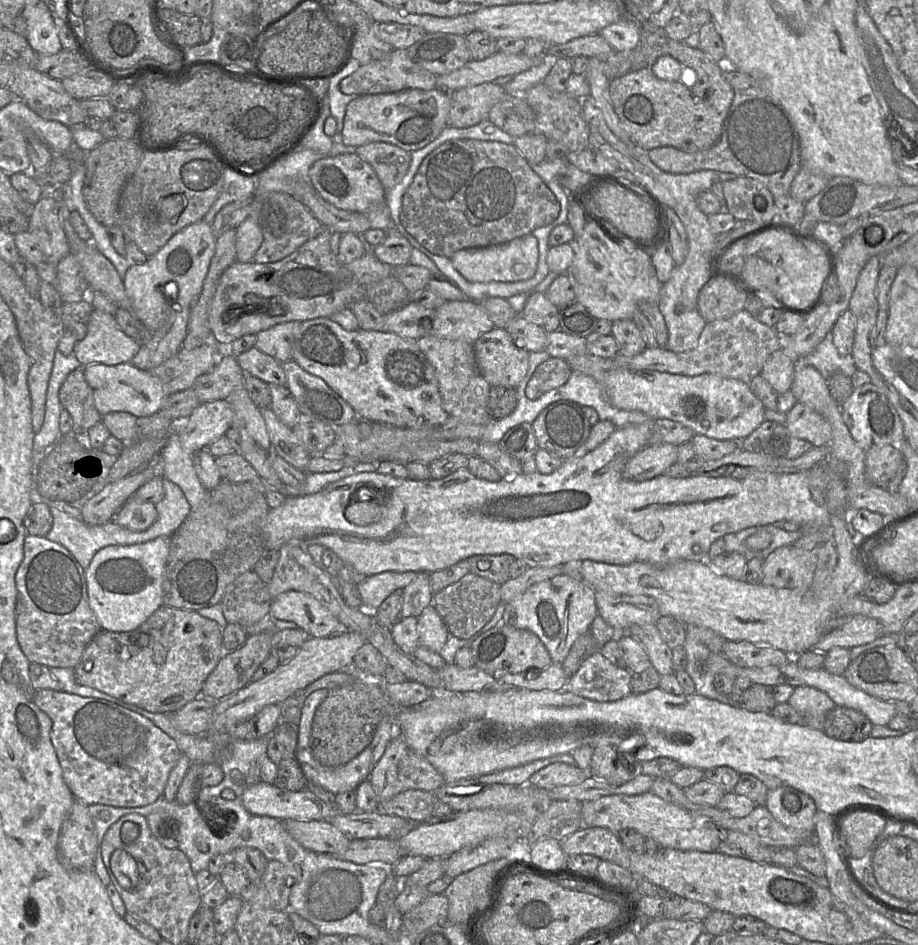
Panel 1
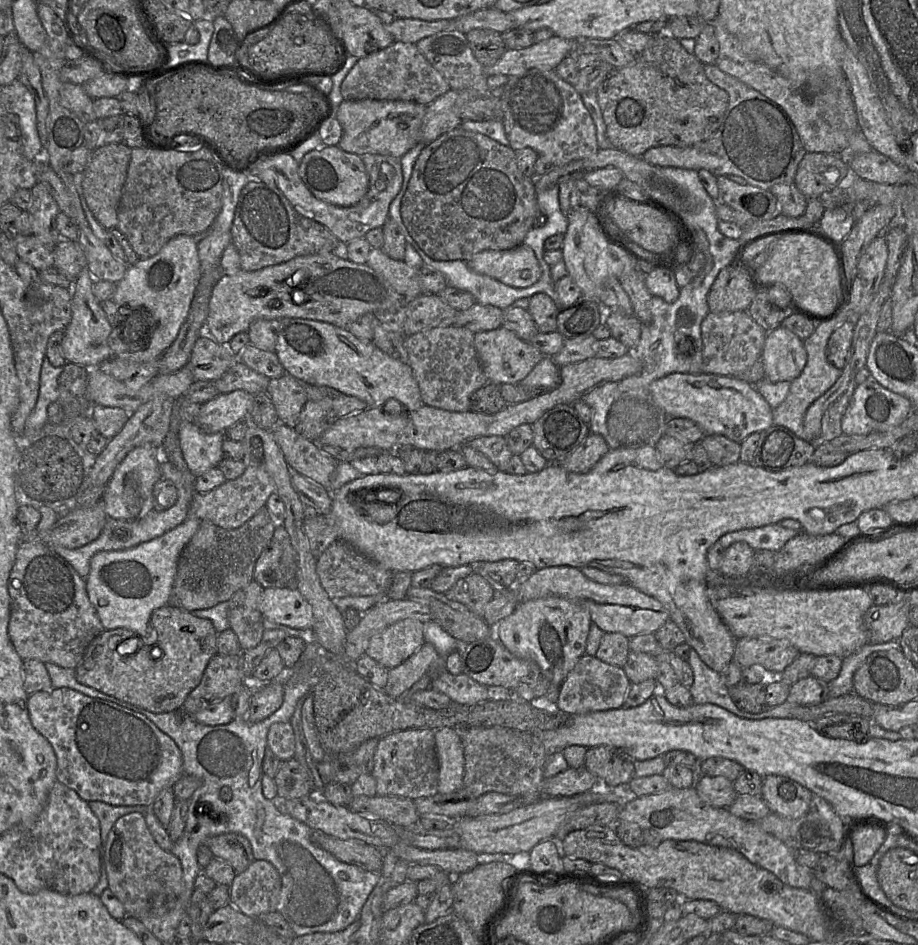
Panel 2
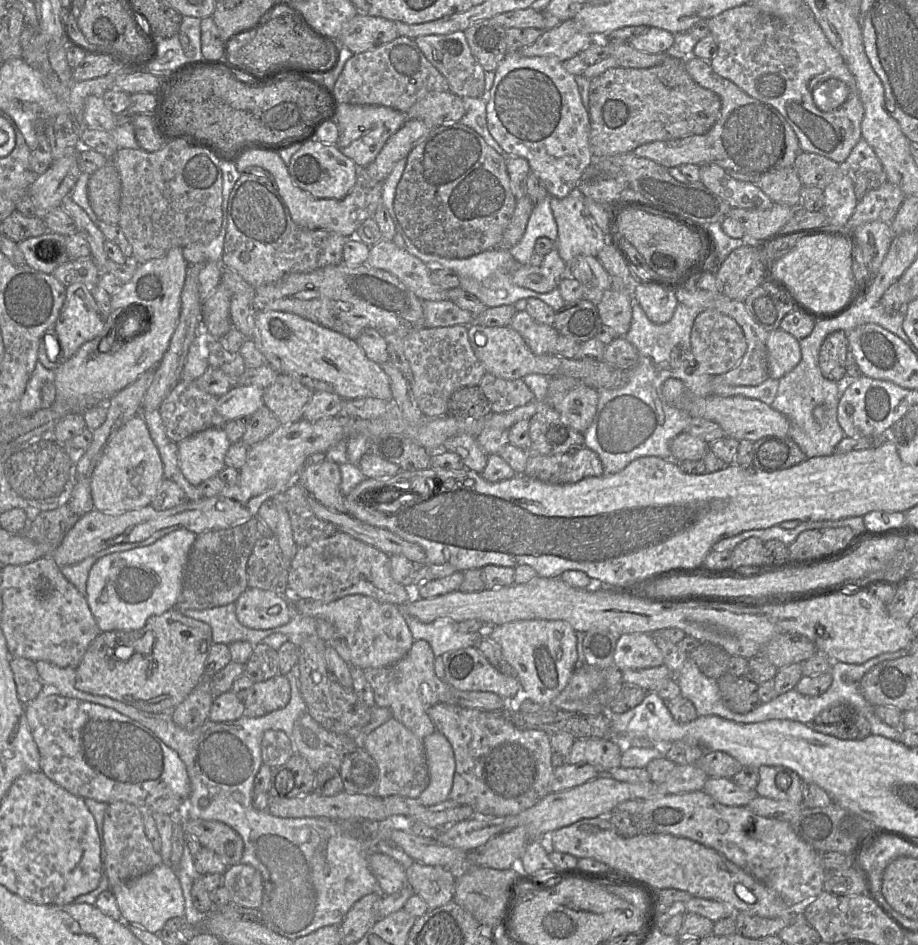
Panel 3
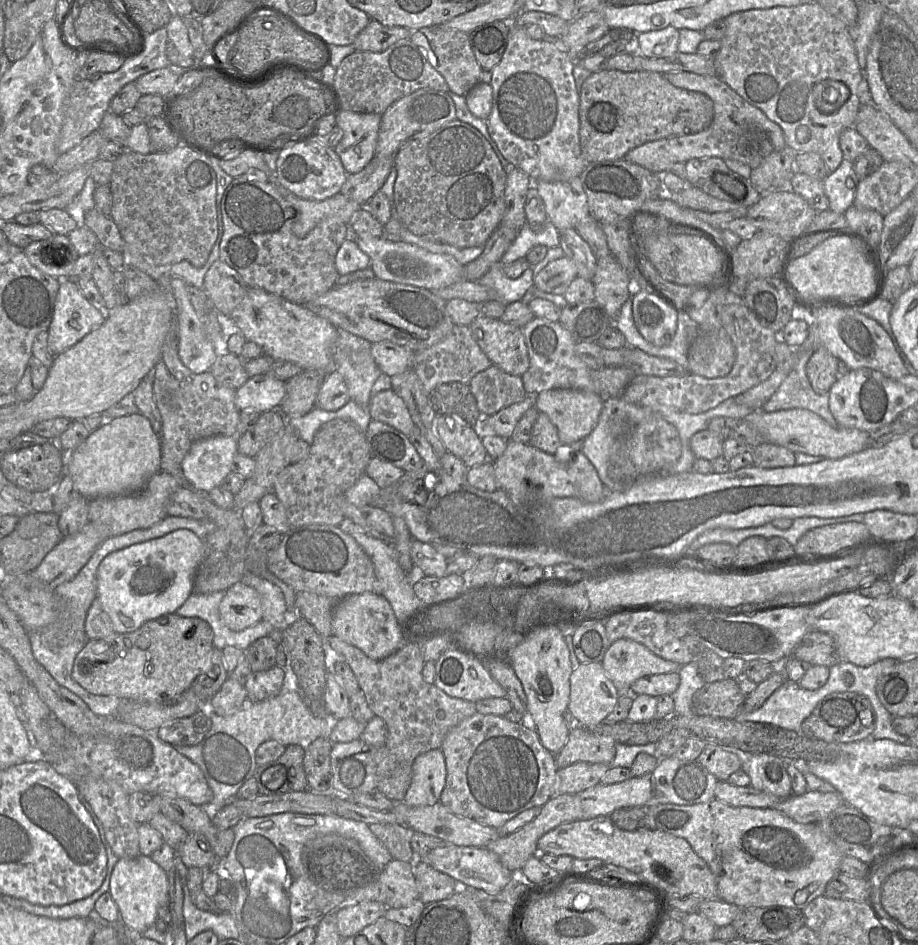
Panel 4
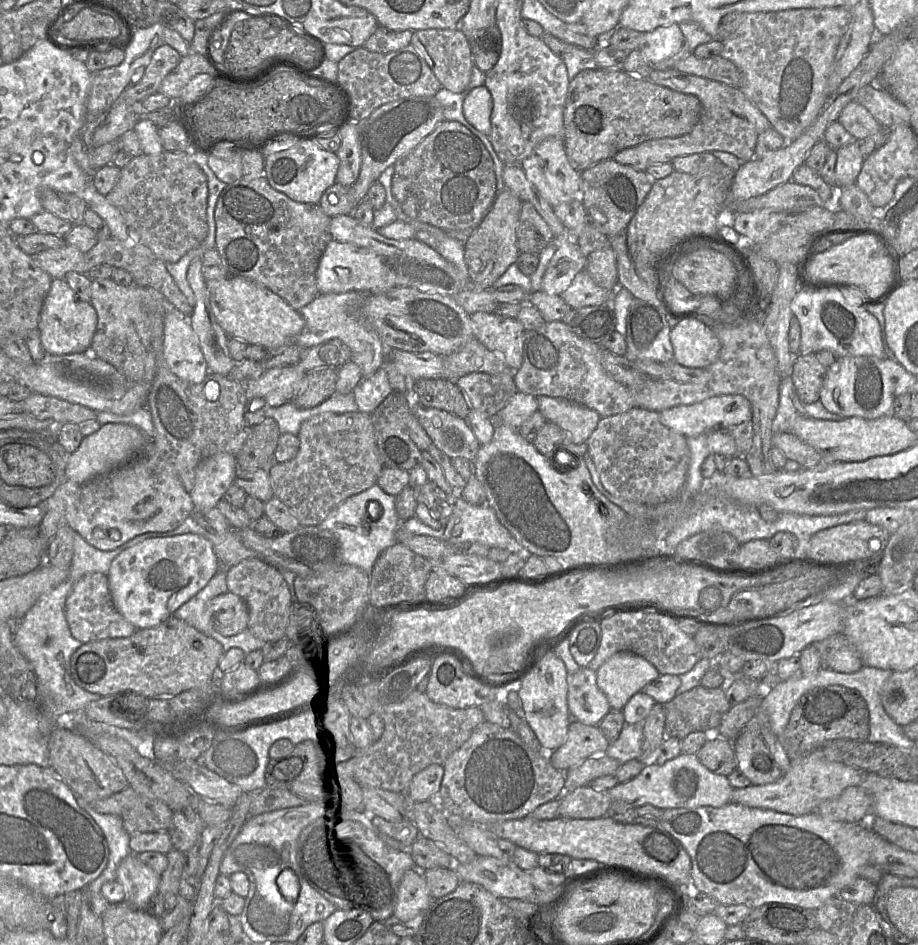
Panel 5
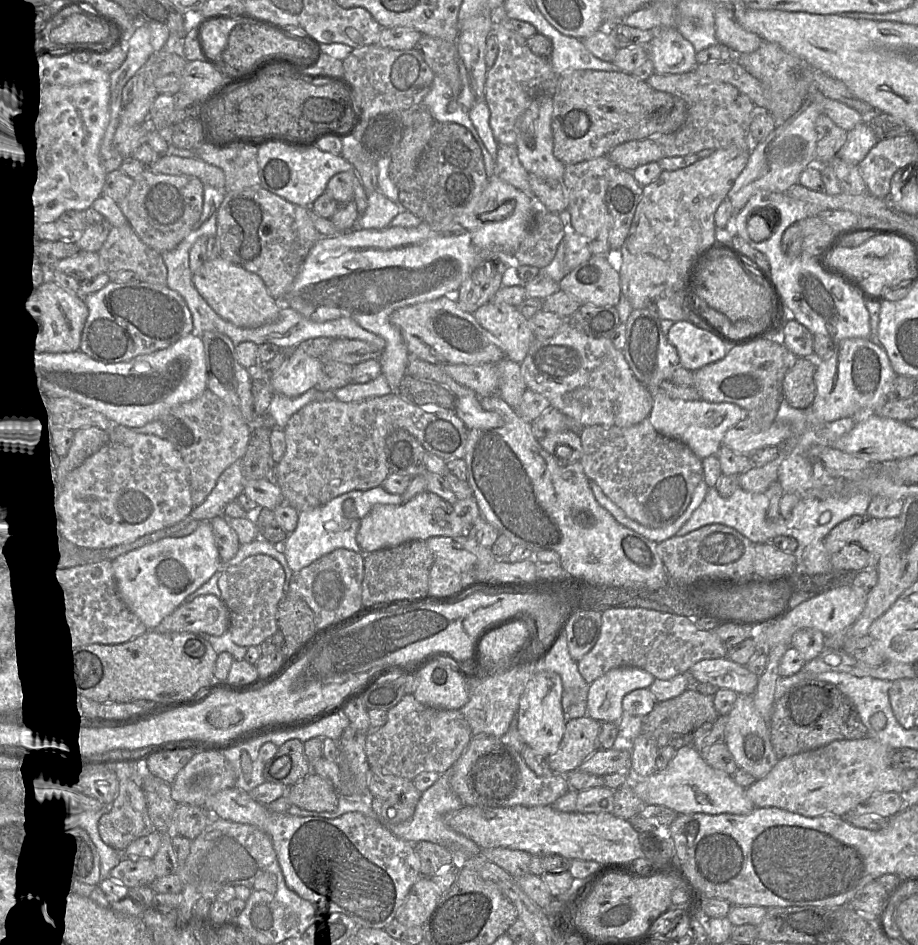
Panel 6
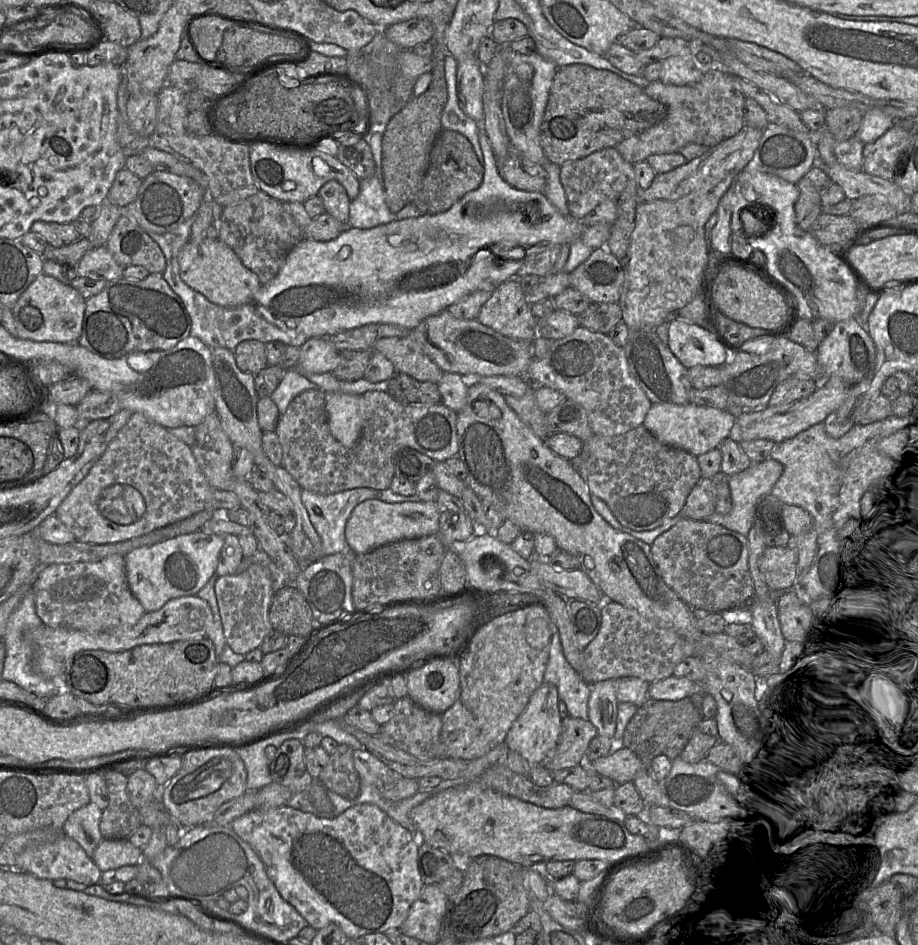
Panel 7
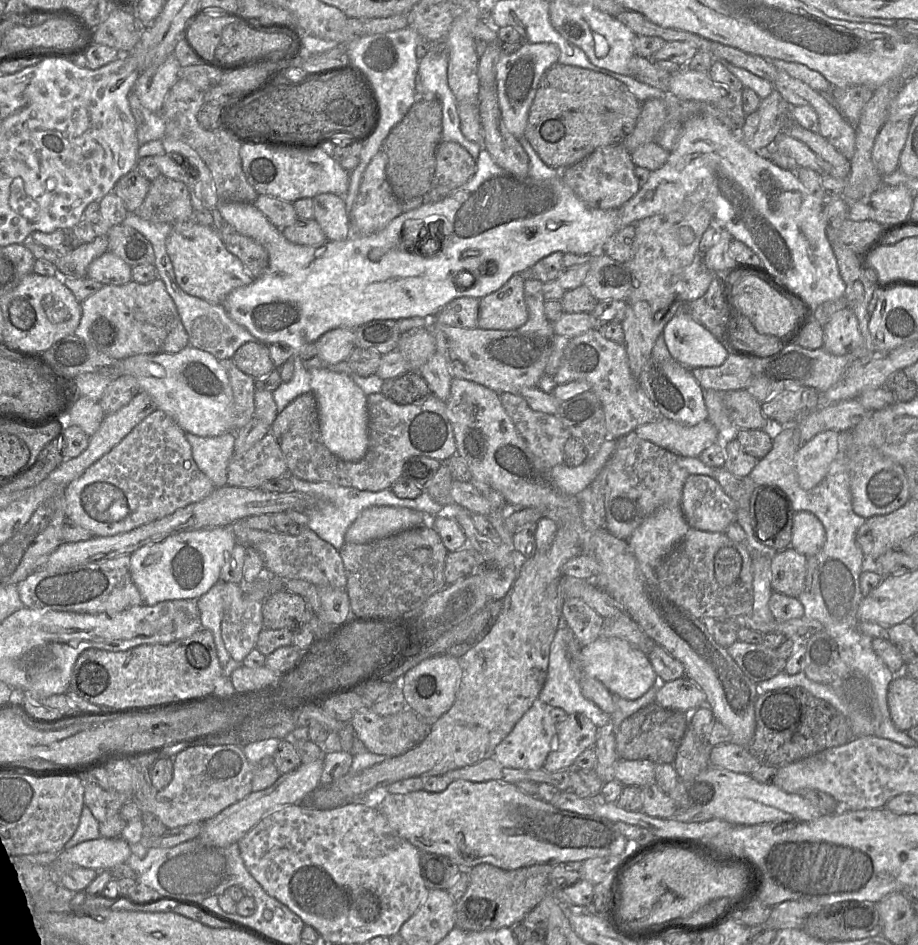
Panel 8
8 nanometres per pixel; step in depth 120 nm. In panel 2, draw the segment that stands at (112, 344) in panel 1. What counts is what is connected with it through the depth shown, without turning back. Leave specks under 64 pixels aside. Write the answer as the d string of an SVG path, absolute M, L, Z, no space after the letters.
M85 267L77 279L73 282L71 295L72 317L69 325L63 331L62 354L68 363L77 364L85 368L98 368L98 366L110 359L112 350L109 345L109 337L112 326L109 323L100 302L93 293L96 280Z

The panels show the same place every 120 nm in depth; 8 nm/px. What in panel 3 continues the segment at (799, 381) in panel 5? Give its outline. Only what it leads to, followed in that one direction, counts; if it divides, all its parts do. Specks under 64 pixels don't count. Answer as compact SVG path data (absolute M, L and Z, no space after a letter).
M844 331L833 332L824 340L819 352L819 367L826 379L839 382L846 375L848 350L848 338Z

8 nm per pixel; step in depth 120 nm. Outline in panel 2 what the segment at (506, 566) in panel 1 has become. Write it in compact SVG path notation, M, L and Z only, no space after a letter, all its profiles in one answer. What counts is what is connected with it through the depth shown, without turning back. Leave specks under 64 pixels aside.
M512 559L496 562L478 561L472 563L471 568L497 591L512 587L518 581L516 577L518 564L519 562Z

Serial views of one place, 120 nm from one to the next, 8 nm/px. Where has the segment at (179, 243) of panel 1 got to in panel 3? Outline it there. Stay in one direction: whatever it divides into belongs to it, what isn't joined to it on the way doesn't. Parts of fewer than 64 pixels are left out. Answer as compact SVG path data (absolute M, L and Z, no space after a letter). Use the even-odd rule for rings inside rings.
M174 247L164 256L138 265L131 280L124 283L120 292L111 297L111 313L106 319L101 333L93 340L84 343L71 358L64 360L55 370L53 383L56 388L56 397L54 403L63 402L67 399L77 399L78 397L94 397L94 399L108 400L135 382L141 375L153 369L162 360L179 321L181 295L185 284L187 268L188 263L183 256L182 247ZM131 309L140 310L137 312L132 311L130 316L139 314L141 319L145 321L144 332L124 339L117 331L115 337L119 337L119 340L115 342L111 350L109 350L109 345L103 347L103 343L111 335L113 325L117 325L118 322L120 322L119 326L121 323L123 325L124 320L129 322L129 312Z

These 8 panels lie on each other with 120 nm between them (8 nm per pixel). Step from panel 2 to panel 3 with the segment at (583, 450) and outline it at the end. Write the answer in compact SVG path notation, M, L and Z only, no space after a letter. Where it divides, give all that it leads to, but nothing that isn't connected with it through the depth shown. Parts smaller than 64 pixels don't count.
M586 446L553 455L530 452L523 472L527 477L549 484L571 484L604 474L603 464L597 453Z

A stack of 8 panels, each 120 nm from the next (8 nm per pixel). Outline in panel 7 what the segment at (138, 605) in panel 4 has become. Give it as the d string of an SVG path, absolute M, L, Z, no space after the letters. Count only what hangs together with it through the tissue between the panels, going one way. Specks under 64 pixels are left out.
M196 531L152 546L133 549L124 555L132 594L142 604L145 612L157 611L173 598L197 594L215 574L223 544L224 538L220 535Z

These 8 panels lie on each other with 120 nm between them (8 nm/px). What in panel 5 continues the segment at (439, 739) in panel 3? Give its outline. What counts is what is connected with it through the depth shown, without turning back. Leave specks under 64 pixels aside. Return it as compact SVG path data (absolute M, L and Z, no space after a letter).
M432 764L415 774L407 788L407 797L414 802L434 800L444 777L444 766Z

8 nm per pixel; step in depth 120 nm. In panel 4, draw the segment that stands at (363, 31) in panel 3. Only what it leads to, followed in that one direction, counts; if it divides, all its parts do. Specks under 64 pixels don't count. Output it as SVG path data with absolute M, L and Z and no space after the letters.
M371 19L352 43L356 51L382 52L401 39L410 38L412 31L401 26L386 26Z

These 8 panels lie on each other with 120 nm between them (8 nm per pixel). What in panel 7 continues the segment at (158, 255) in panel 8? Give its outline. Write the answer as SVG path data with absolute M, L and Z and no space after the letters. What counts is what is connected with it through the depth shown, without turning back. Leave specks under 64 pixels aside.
M194 215L180 224L175 229L163 233L148 233L154 242L162 250L166 268L161 274L171 289L180 297L191 319L192 337L198 338L209 348L226 348L232 352L235 351L238 344L246 340L258 340L264 344L273 341L279 341L286 346L300 347L308 339L303 334L298 334L294 329L281 330L277 326L266 321L250 304L237 307L221 307L211 303L202 294L191 289L180 276L179 254L185 244L190 240L191 227L194 222Z

